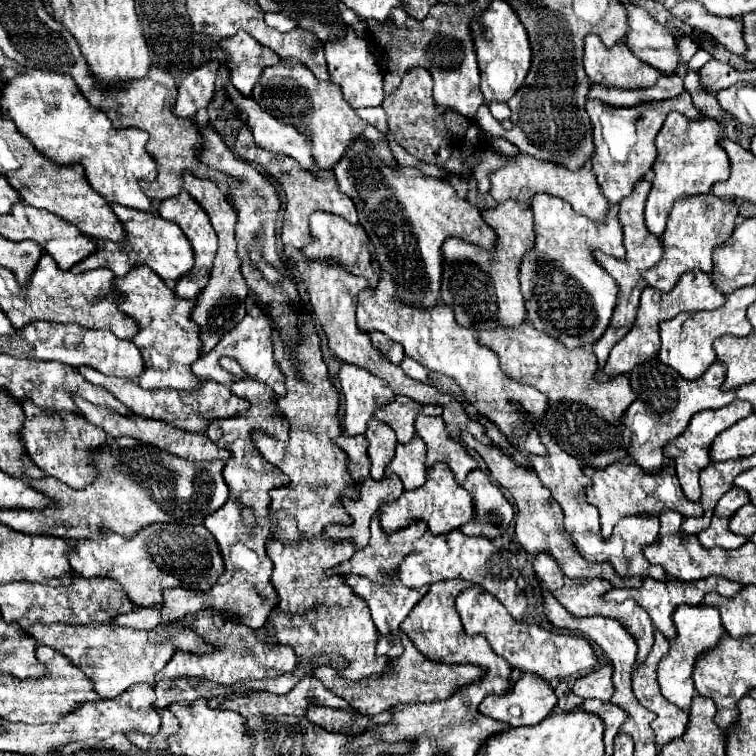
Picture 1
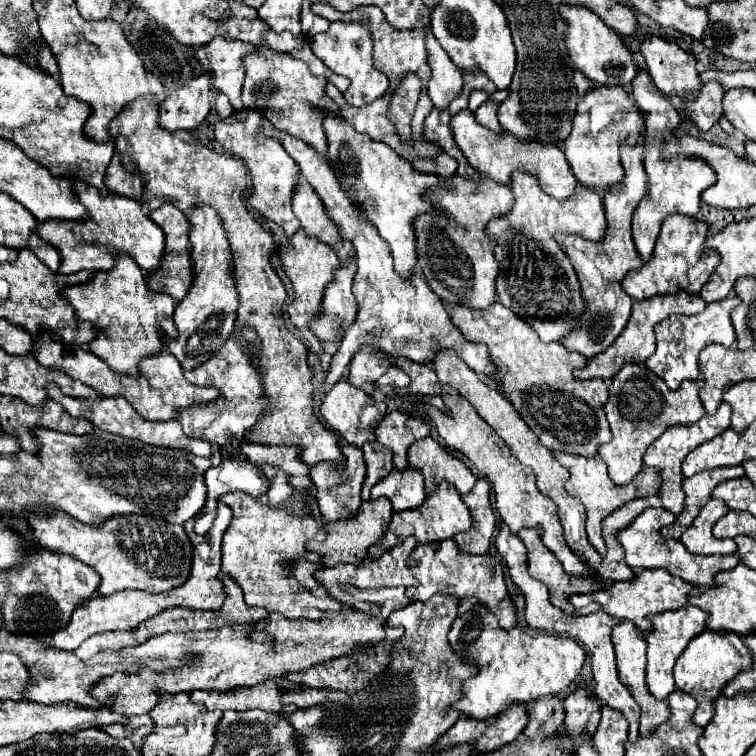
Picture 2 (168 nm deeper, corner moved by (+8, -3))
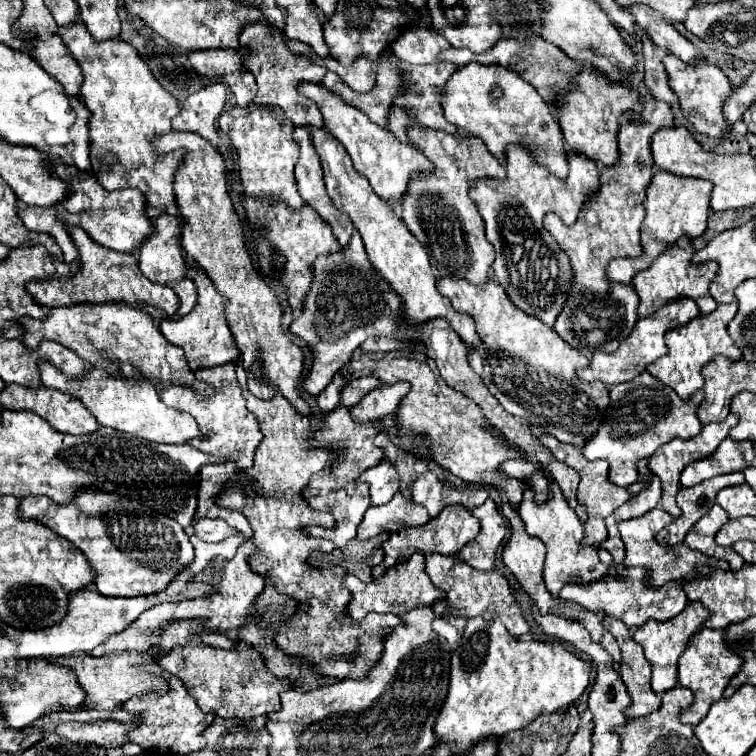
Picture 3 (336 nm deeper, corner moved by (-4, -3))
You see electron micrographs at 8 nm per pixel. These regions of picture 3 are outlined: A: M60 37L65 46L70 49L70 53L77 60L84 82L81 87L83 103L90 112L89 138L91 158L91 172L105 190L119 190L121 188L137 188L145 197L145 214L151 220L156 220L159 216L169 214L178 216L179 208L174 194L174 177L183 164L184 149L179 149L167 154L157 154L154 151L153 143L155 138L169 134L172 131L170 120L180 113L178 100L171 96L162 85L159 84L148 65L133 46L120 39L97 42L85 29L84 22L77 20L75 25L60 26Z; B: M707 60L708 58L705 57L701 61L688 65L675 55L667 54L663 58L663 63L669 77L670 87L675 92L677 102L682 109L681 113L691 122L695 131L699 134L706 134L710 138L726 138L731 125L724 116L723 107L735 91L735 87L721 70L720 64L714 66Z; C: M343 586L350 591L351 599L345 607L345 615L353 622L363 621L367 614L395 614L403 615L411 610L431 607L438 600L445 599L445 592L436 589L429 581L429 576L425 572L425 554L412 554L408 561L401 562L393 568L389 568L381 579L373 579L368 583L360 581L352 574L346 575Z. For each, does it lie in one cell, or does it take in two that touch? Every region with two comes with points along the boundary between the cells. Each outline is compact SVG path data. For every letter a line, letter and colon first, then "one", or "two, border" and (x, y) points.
A: one
B: one
C: one

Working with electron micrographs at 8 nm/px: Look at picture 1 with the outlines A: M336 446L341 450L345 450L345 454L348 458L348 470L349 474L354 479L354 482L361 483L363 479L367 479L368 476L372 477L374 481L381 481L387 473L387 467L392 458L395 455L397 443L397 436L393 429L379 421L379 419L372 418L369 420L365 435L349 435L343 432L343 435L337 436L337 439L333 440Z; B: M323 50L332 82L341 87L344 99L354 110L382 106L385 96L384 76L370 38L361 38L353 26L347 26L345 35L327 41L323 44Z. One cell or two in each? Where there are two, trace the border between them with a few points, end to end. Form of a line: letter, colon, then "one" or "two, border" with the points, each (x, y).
A: two, border (365, 435), (368, 443), (367, 455), (370, 462), (369, 475)
B: one

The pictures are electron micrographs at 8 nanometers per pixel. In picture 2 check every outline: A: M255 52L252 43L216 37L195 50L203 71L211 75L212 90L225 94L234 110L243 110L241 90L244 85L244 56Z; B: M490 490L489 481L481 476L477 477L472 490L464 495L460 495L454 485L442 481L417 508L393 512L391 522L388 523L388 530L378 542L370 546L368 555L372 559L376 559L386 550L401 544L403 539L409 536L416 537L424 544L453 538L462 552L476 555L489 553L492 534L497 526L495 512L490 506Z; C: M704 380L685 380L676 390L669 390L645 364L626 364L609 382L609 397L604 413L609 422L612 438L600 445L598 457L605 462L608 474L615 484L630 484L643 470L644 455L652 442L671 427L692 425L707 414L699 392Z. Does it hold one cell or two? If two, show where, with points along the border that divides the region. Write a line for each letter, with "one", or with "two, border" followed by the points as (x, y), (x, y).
A: one
B: two, border (461, 495), (460, 499), (469, 512), (471, 525), (465, 531), (456, 533), (453, 537)
C: one

